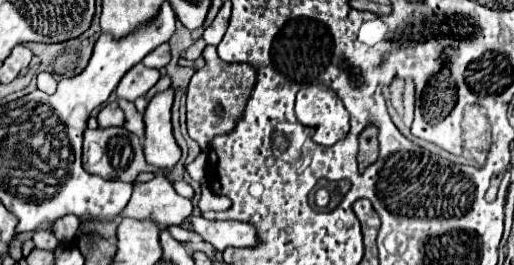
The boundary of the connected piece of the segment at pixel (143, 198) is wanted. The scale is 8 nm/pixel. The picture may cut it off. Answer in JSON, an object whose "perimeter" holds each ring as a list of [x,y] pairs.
{"perimeter":[[[160,173],[148,183],[134,185],[130,199],[130,213],[120,213],[120,217],[130,219],[154,219],[158,225],[182,225],[192,213],[190,199],[178,197],[170,181]]]}

